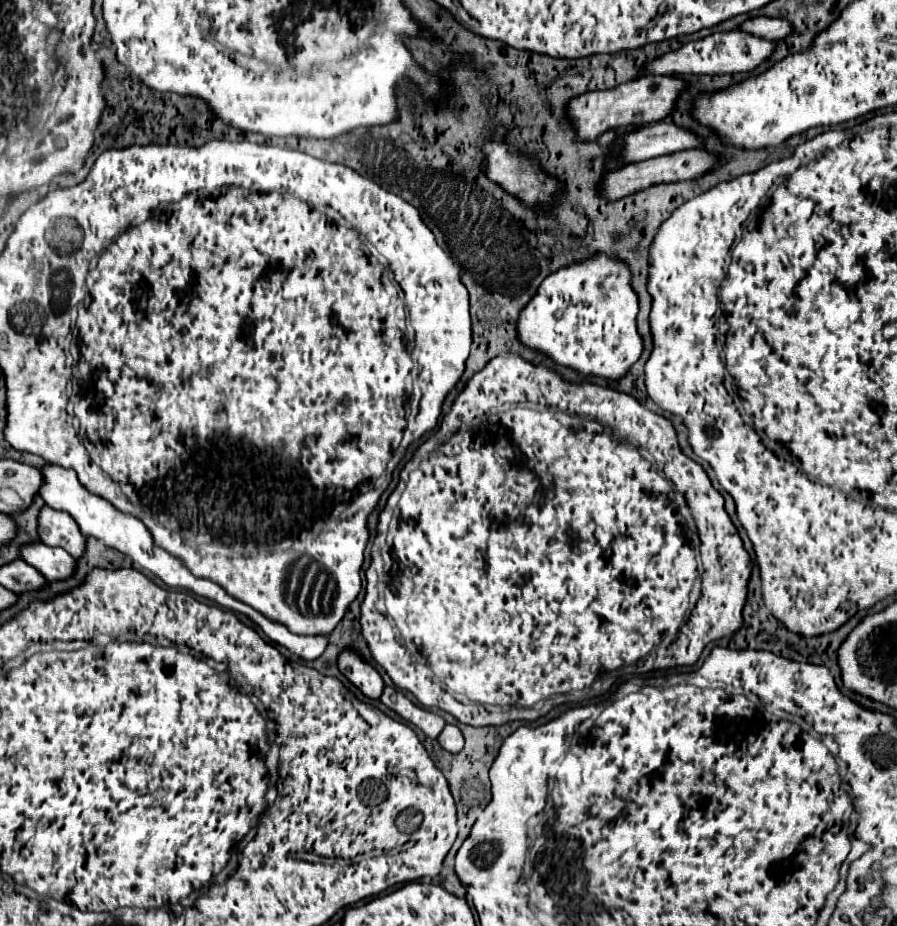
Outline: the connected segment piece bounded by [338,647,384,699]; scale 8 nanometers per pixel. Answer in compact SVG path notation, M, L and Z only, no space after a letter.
M350 647L342 649L342 653L338 655L338 669L366 697L378 699L382 695L384 681L382 681L380 673L368 661L364 661L356 649L350 649Z

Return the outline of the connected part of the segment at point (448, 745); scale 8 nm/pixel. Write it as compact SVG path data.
M446 725L438 735L438 743L450 753L458 753L464 745L464 737L456 725Z

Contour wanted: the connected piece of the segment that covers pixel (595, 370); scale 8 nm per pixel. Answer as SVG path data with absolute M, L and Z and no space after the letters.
M602 253L594 255L594 259L586 259L586 263L570 263L570 267L562 267L554 275L546 277L534 299L530 299L530 303L520 311L516 331L522 345L550 357L556 365L570 367L584 377L596 375L610 381L620 381L644 351L636 315L638 295L632 289L630 267L626 267L622 259L610 259L610 255Z

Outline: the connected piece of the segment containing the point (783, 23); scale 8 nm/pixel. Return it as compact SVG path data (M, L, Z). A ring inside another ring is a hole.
M752 17L752 19L746 19L740 29L744 33L750 33L754 37L760 37L760 39L770 39L770 41L776 41L776 39L782 39L786 37L792 27L786 19L774 19L774 17Z

